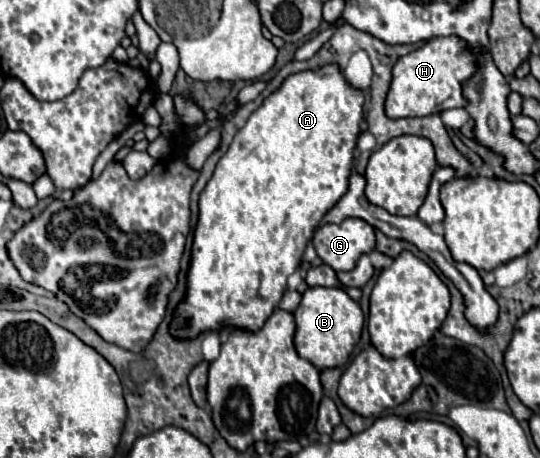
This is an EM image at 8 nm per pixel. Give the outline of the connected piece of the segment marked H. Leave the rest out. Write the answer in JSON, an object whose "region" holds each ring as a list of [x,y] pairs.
{"region":[[[446,36],[446,38],[432,38],[422,48],[402,56],[392,70],[392,84],[386,96],[386,114],[390,118],[410,118],[410,116],[428,116],[428,114],[440,114],[450,108],[462,108],[468,104],[468,100],[462,94],[462,86],[478,72],[478,54],[468,48],[468,44],[458,36]]]}

